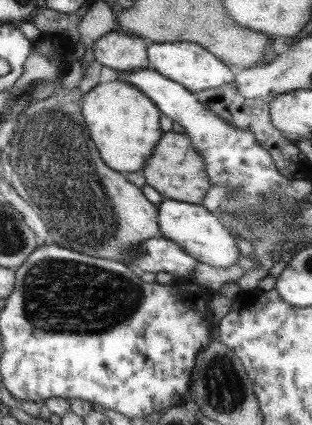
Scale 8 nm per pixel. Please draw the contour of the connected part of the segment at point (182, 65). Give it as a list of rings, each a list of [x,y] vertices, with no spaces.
[[[153,42],[146,48],[150,68],[189,92],[204,91],[234,82],[234,69],[192,42]]]

